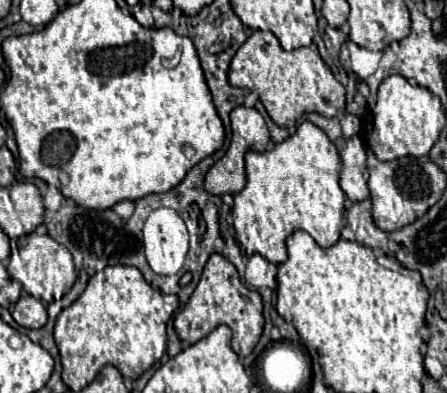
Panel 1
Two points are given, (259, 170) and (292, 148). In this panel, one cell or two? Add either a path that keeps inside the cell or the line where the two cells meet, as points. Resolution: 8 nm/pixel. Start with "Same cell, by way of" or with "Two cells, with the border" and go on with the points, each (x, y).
Same cell, by way of (284, 171)

